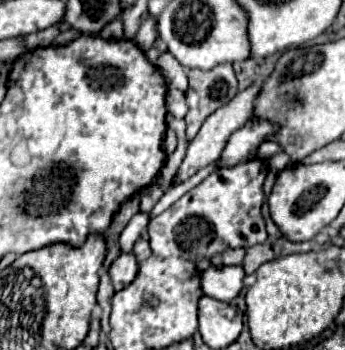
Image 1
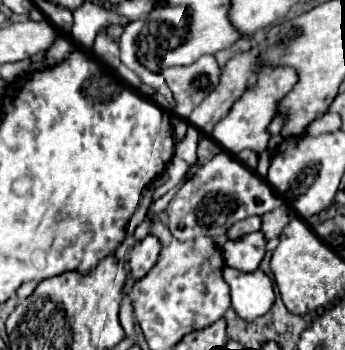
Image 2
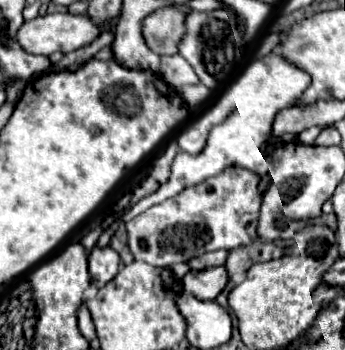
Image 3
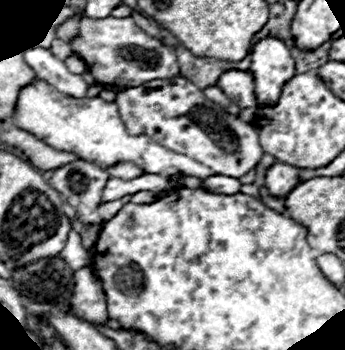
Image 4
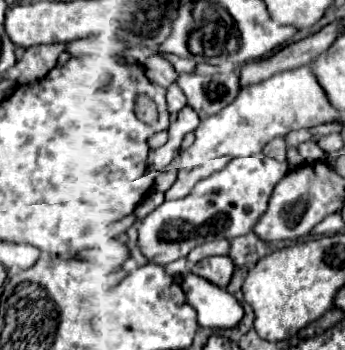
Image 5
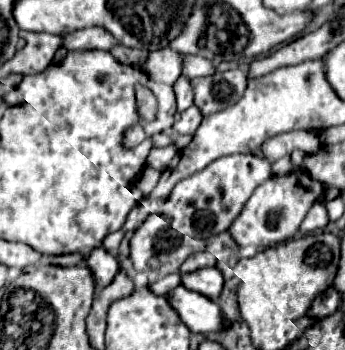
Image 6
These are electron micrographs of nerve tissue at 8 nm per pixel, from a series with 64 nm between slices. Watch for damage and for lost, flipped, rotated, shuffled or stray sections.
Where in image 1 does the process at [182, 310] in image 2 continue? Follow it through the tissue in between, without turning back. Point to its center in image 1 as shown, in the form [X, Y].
[160, 308]

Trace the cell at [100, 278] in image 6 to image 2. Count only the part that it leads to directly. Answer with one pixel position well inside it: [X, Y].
[144, 255]

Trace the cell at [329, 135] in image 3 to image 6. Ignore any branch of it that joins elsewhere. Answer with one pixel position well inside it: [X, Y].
[331, 135]

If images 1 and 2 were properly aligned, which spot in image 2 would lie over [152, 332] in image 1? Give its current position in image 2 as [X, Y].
[186, 315]

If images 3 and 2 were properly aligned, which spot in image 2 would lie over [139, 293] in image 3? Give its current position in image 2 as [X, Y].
[176, 275]

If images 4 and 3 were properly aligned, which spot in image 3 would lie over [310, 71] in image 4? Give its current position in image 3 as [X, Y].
[176, 349]

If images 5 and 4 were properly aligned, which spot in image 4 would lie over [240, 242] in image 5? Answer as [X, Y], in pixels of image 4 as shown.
[202, 86]

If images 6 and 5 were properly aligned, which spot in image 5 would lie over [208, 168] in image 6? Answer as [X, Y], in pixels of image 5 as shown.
[224, 167]

